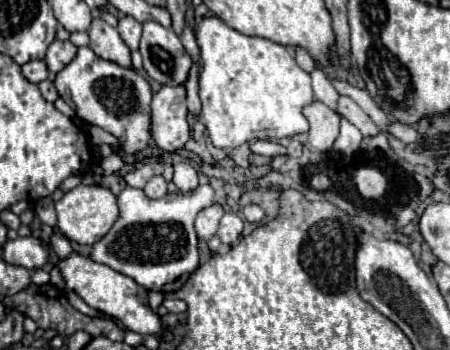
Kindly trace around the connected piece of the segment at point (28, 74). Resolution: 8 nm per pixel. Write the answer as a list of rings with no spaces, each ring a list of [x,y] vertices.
[[[29,61],[29,63],[23,65],[23,75],[25,75],[25,79],[29,79],[31,83],[39,83],[39,81],[47,79],[49,71],[47,71],[45,61]]]

